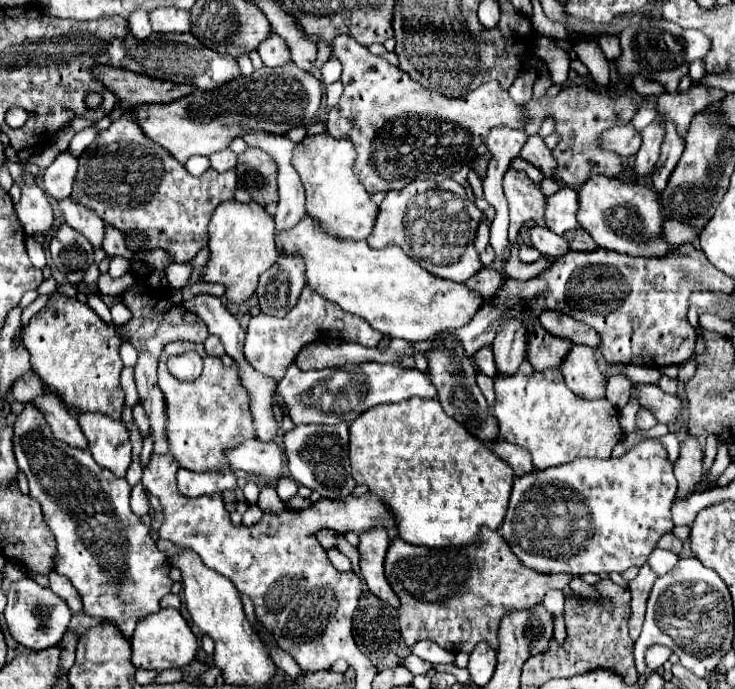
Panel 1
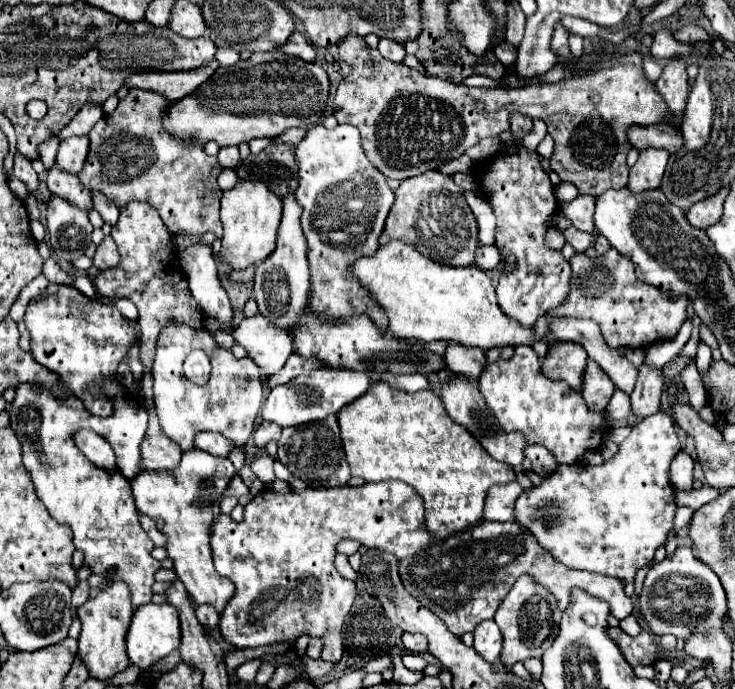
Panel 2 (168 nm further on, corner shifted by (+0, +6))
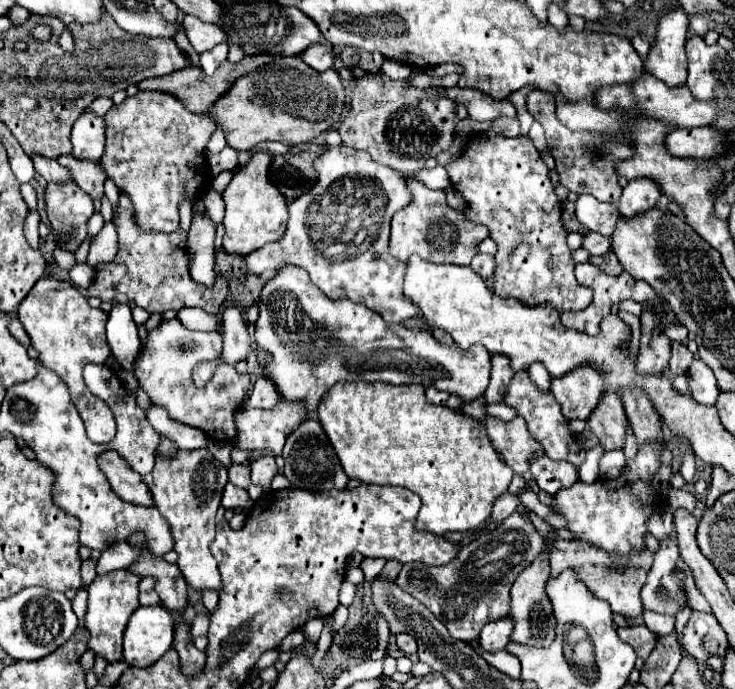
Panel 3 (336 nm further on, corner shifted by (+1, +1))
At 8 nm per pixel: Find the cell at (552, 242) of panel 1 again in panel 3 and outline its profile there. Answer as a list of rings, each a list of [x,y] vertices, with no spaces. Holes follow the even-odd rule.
[[[590,232],[586,234],[582,248],[586,248],[592,256],[606,256],[606,252],[610,252],[610,238]]]

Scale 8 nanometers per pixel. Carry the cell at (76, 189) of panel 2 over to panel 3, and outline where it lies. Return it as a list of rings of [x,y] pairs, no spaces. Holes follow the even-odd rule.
[[[32,154],[30,158],[32,158],[32,162],[34,162],[36,172],[38,172],[46,182],[60,182],[60,184],[64,184],[64,182],[74,180],[72,174],[70,174],[64,166],[60,166],[56,160],[46,158],[46,156],[40,156],[40,154]]]

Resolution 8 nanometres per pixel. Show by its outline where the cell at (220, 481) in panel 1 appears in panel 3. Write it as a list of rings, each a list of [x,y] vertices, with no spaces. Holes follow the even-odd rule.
[[[208,448],[178,450],[172,458],[158,454],[154,470],[144,476],[144,482],[150,486],[156,508],[170,522],[172,536],[176,540],[174,550],[178,552],[176,564],[186,582],[198,592],[204,588],[220,590],[220,572],[208,546],[214,540],[214,516],[228,482],[228,470],[210,454]]]

